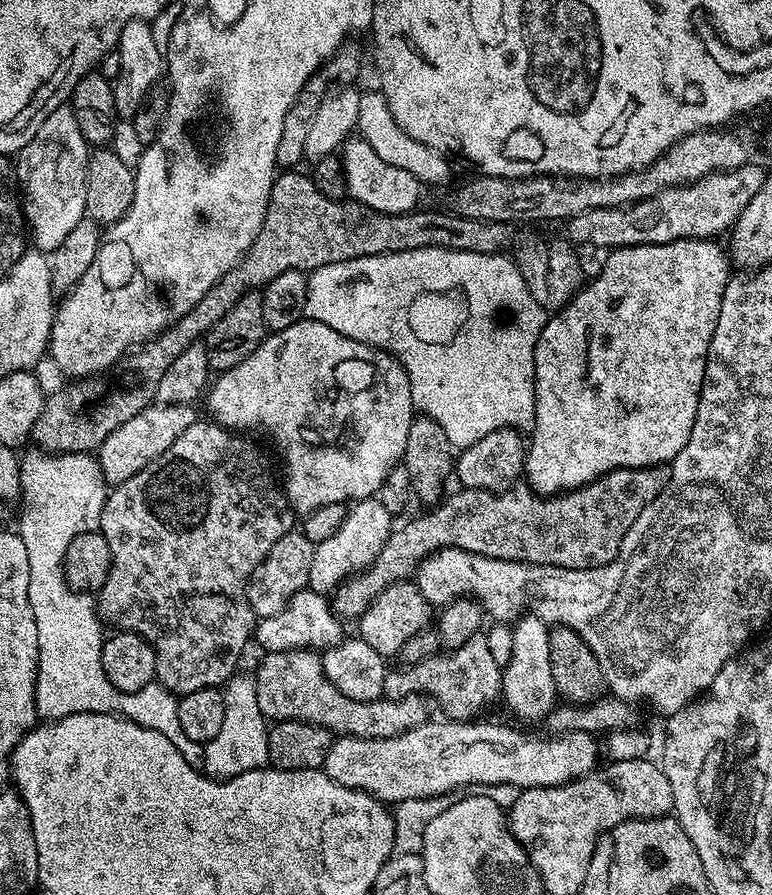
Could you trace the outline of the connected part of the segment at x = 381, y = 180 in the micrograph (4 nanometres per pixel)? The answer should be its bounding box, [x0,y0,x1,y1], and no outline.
[339,134,422,214]

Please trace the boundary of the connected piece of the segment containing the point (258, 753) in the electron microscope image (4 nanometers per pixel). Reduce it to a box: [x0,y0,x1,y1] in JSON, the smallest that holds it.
[202,674,270,780]

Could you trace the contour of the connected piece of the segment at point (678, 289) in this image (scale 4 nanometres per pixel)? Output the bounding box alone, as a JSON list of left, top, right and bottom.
[524,239,730,496]

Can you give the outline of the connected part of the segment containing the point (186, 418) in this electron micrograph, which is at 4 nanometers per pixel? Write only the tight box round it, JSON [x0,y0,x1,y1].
[98,402,198,486]

